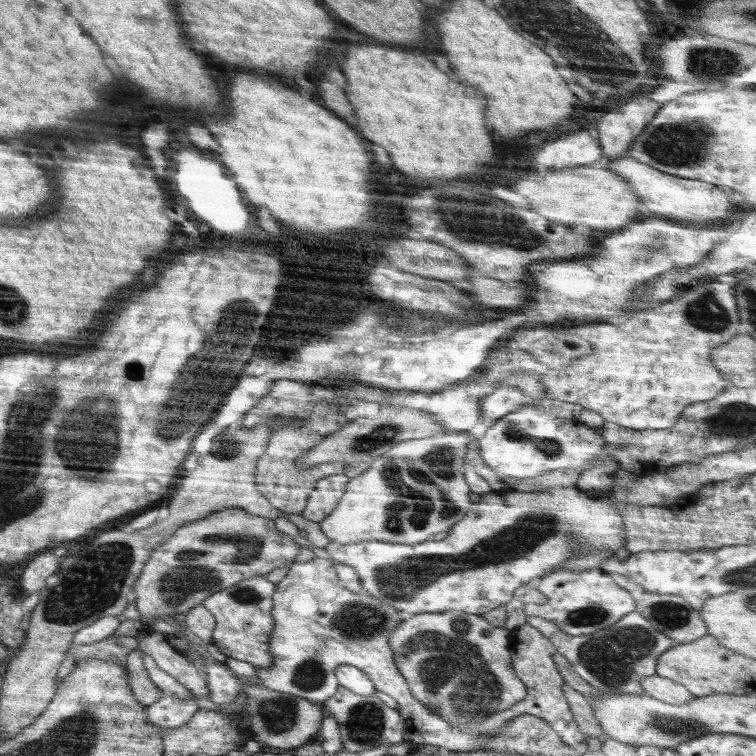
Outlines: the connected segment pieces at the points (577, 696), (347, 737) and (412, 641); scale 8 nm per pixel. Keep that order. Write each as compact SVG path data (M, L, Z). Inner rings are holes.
M562 683L562 692L572 711L574 722L576 722L578 728L582 731L582 734L594 736L594 738L598 738L602 743L608 739L607 734L603 732L600 726L599 720L596 720L587 698L577 690L570 688L566 683Z
M338 686L328 700L321 703L326 715L332 716L339 724L343 747L348 752L364 752L383 744L398 744L404 741L406 729L402 716L396 709L388 707L376 695L354 694L346 687Z
M449 610L407 616L391 632L388 644L394 664L406 679L412 696L450 724L462 726L481 722L485 716L502 712L526 698L527 688L512 666L511 635L505 627L492 626L483 615Z

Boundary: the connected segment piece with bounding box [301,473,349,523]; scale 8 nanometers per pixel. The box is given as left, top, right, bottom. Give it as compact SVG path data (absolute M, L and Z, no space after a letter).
M344 473L320 479L310 493L301 515L312 522L322 522L338 506L348 481Z

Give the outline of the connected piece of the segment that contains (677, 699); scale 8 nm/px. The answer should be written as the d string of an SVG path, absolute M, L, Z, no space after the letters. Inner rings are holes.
M656 673L641 678L640 684L648 695L668 704L684 704L696 698L683 684Z

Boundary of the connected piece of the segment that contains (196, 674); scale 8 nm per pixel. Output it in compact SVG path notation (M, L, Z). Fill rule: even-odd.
M160 633L151 635L140 634L137 637L138 649L149 654L156 664L176 678L188 690L191 690L197 697L208 697L209 688L207 682L197 668L175 648L172 648Z

